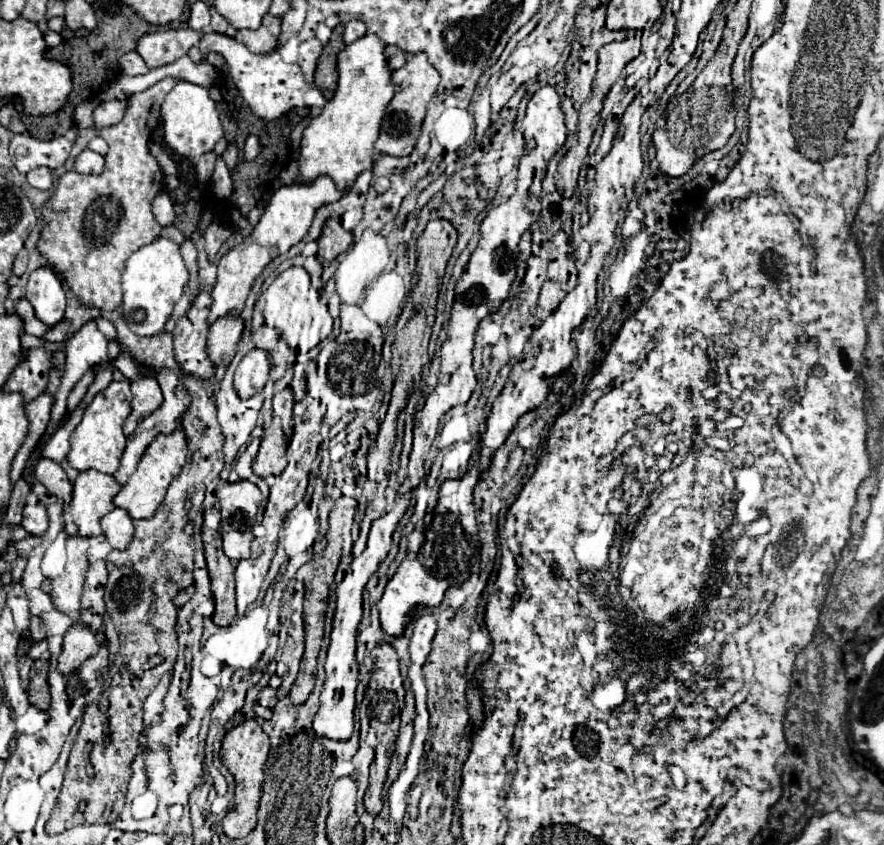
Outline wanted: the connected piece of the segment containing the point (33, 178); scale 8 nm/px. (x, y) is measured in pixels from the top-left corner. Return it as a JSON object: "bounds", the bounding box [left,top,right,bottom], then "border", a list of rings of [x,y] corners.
{"bounds":[27,167,53,189],"border":[[[37,167],[27,173],[27,181],[35,189],[51,189],[53,187],[53,171],[47,167]]]}

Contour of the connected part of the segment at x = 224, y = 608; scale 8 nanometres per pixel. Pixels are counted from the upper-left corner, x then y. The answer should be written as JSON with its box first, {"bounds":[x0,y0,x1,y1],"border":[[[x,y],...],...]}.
{"bounds":[203,507,237,627],"border":[[[215,507],[205,509],[203,547],[205,547],[205,557],[207,557],[209,577],[211,577],[211,589],[213,589],[213,599],[215,599],[213,623],[227,627],[235,621],[235,615],[237,615],[235,577],[233,577],[235,567],[221,549],[219,521],[221,521],[221,513]]]}

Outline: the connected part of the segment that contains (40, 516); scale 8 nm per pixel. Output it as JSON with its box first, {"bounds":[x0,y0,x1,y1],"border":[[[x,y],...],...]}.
{"bounds":[21,503,47,537],"border":[[[41,503],[27,505],[25,511],[23,511],[21,525],[25,527],[25,531],[29,535],[43,537],[43,533],[47,531],[47,511],[45,511],[45,505],[41,505]]]}

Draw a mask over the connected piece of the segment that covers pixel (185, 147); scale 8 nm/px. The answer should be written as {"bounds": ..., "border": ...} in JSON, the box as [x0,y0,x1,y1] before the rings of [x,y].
{"bounds":[161,81,223,159],"border":[[[179,81],[161,105],[161,119],[163,119],[165,143],[177,155],[187,157],[187,159],[193,159],[207,151],[213,151],[215,143],[223,137],[223,127],[219,121],[217,105],[209,97],[207,89],[201,85],[191,85],[187,81]]]}

